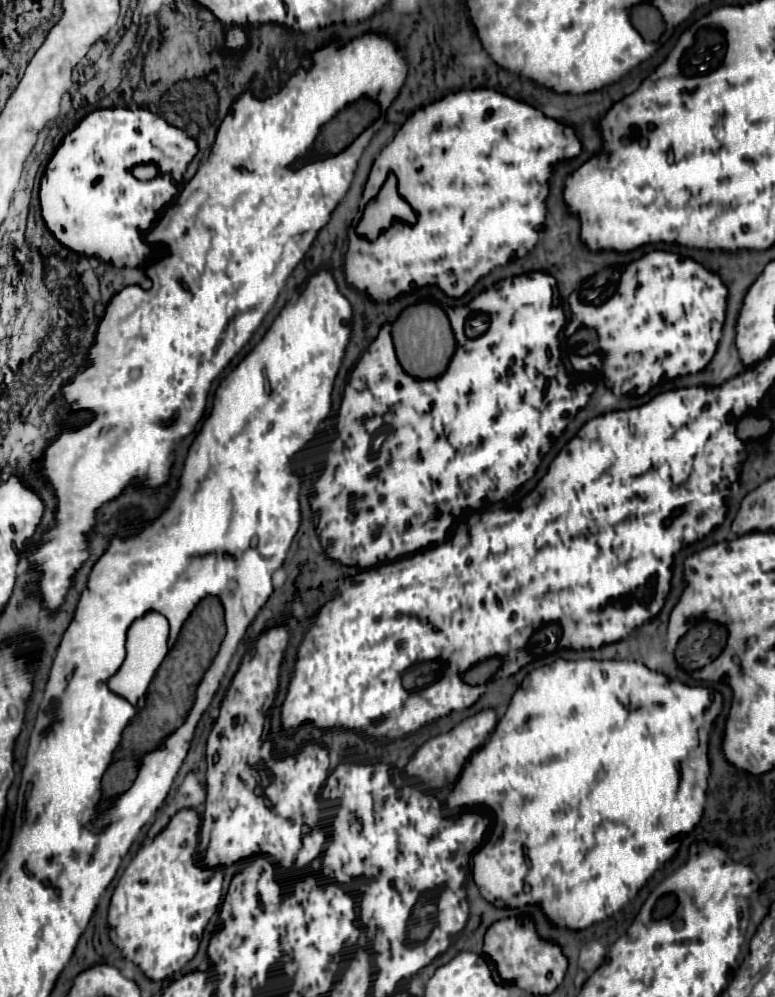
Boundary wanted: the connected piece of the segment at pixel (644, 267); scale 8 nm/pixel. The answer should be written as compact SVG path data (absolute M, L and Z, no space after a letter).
M650 251L626 267L618 289L612 293L612 297L604 299L604 303L584 303L584 299L572 303L572 319L582 321L584 325L592 325L600 335L600 353L584 357L580 365L576 365L576 359L572 359L572 365L578 371L602 371L606 385L616 395L644 395L662 379L698 373L716 353L726 319L726 299L728 287L718 273L706 269L694 259L678 257L676 253Z

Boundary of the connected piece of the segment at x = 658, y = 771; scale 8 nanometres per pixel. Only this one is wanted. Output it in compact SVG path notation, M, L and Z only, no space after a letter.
M558 659L552 665L544 665L528 673L522 681L522 687L514 693L506 715L498 721L496 731L492 731L488 743L472 755L468 767L464 767L454 791L450 793L446 805L452 807L470 807L470 805L488 805L494 809L496 819L500 823L494 825L486 847L480 851L480 859L474 861L474 881L480 887L482 897L486 897L496 907L524 907L524 905L540 905L548 919L556 925L564 925L570 929L584 929L592 923L608 919L612 913L620 911L642 885L654 875L660 863L664 863L664 855L656 853L658 845L666 845L672 837L690 833L694 825L700 821L706 801L708 777L710 777L710 761L708 761L708 745L710 731L714 727L716 709L712 707L712 689L706 687L688 687L680 681L668 679L660 671L648 669L640 661L596 661L596 659L578 659L566 661Z

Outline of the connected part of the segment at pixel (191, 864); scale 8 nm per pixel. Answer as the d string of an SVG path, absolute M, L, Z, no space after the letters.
M178 811L166 829L136 853L112 895L108 913L112 943L154 981L174 975L196 955L202 931L222 901L224 869L202 867L196 861L198 831L198 811Z

